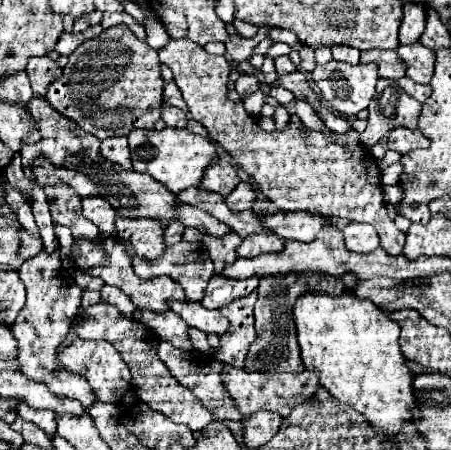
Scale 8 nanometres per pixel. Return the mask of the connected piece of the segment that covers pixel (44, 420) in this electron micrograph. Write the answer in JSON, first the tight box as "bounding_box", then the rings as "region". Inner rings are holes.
{"bounding_box":[18,400,56,434],"region":[[[18,400],[18,416],[28,420],[28,422],[38,424],[46,434],[54,434],[56,432],[54,412],[50,412],[50,410],[34,410],[24,400]]]}

